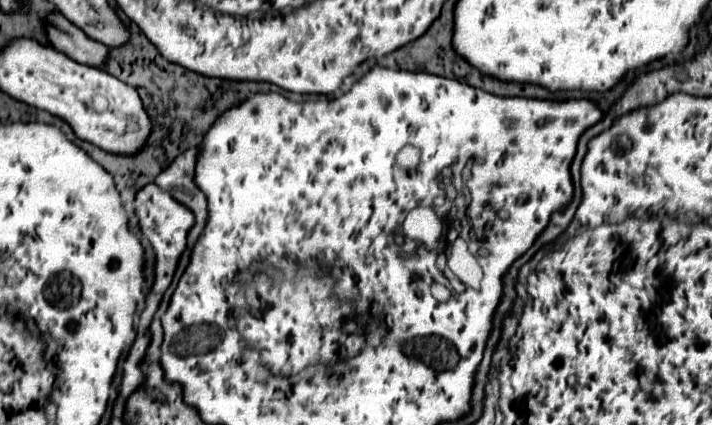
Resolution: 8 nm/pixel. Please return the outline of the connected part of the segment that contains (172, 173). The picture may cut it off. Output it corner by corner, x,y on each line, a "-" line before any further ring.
186,149
186,153
178,155
156,179
154,183
170,193
178,203
186,205
194,213
194,225
188,233
188,245
192,247
206,223
206,197
194,183
194,165
196,165
196,149

